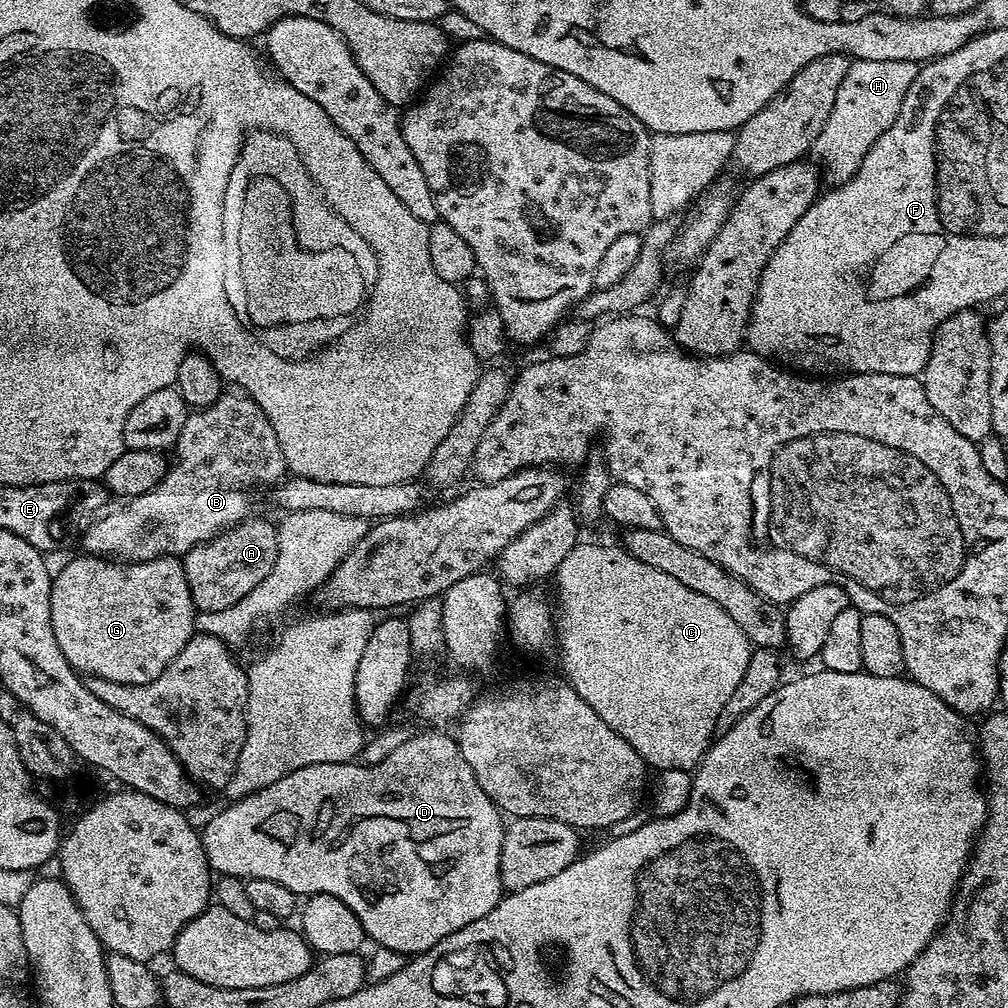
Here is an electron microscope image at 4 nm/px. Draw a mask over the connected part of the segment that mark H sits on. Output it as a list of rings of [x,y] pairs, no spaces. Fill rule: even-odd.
[[[852,60],[849,63],[846,78],[842,78],[842,86],[834,94],[830,118],[826,118],[826,126],[822,126],[822,134],[818,134],[814,145],[815,159],[829,185],[844,184],[858,174],[858,166],[862,166],[862,158],[866,158],[870,146],[894,126],[894,118],[902,110],[902,98],[906,98],[906,90],[910,90],[910,82],[914,82],[920,69],[921,65],[914,62]]]

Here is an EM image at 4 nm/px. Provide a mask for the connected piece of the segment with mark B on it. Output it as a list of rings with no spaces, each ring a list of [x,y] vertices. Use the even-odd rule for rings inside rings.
[[[225,390],[220,393],[214,406],[206,406],[189,411],[186,426],[178,434],[174,445],[174,459],[168,465],[166,478],[154,490],[133,500],[124,500],[121,508],[105,511],[97,515],[83,529],[83,551],[93,556],[115,558],[121,562],[137,564],[143,560],[153,560],[159,556],[182,558],[194,546],[205,544],[220,532],[234,528],[249,519],[248,492],[259,484],[275,486],[285,479],[286,465],[282,446],[278,446],[278,434],[270,426],[270,418],[262,414],[262,406],[239,390]]]

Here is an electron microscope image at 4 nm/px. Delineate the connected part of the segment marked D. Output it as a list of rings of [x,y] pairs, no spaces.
[[[444,730],[417,731],[408,741],[393,750],[377,765],[361,762],[335,764],[322,762],[314,766],[302,766],[249,796],[241,796],[231,801],[229,808],[216,812],[202,828],[200,840],[208,855],[208,864],[213,873],[220,876],[236,876],[241,880],[250,878],[270,878],[274,882],[294,890],[297,898],[314,895],[333,895],[339,902],[344,902],[358,916],[367,939],[373,944],[381,944],[392,952],[401,952],[404,958],[419,956],[421,952],[430,950],[442,938],[462,930],[462,926],[470,926],[470,922],[478,922],[478,918],[486,918],[494,906],[502,899],[504,883],[500,877],[500,855],[504,841],[505,817],[496,803],[478,786],[478,778],[474,778],[474,770],[470,770],[466,758],[462,758],[462,750],[456,744],[455,735],[447,736]]]

